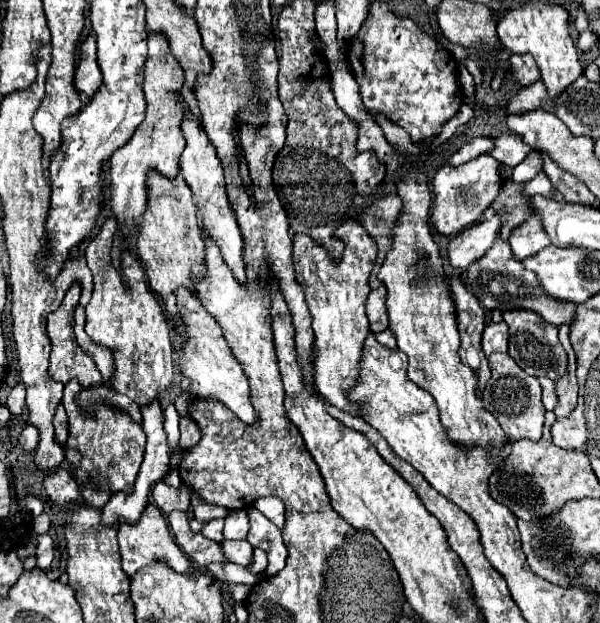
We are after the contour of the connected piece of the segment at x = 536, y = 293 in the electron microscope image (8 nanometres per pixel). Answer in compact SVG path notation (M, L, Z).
M497 238L497 242L485 252L485 256L479 258L477 262L473 262L473 266L469 266L465 274L467 274L467 286L473 290L473 294L479 298L479 302L487 310L501 310L501 312L519 310L519 308L531 310L531 312L537 312L539 316L543 316L553 326L559 326L559 324L571 326L575 322L577 304L565 302L565 300L555 300L549 294L545 294L541 282L537 280L537 274L527 270L523 266L523 262L513 256L511 246L501 242L501 238Z

